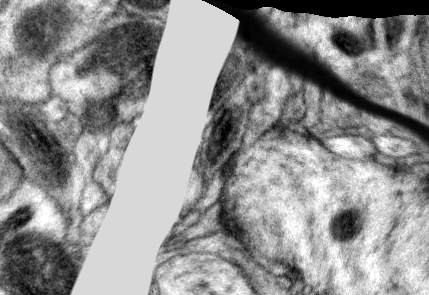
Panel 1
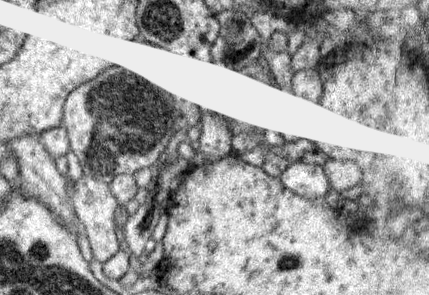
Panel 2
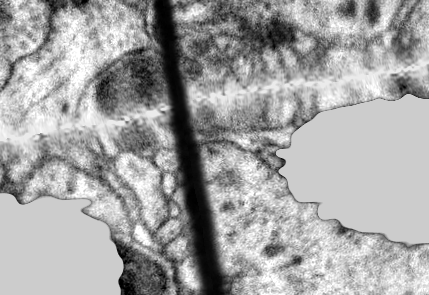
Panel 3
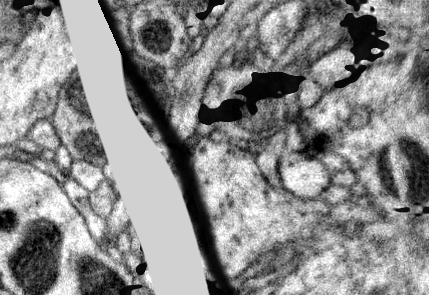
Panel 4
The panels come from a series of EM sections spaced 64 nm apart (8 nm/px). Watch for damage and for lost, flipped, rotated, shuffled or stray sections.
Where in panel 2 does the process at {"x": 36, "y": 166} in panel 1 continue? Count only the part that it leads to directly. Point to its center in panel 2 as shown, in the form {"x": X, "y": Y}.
{"x": 38, "y": 177}

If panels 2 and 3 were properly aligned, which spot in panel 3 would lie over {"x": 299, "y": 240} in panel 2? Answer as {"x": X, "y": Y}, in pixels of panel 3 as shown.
{"x": 296, "y": 225}

